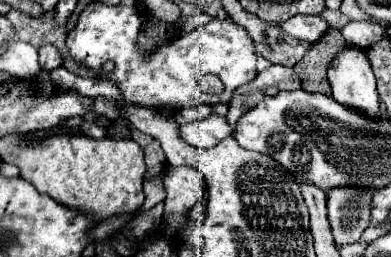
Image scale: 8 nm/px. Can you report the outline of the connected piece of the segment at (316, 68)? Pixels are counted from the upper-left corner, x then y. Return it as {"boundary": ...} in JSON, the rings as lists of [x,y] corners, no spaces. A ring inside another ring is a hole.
{"boundary":[[[330,27],[316,43],[312,43],[306,51],[306,55],[302,57],[300,63],[296,63],[294,71],[296,75],[300,75],[304,91],[316,91],[316,93],[324,93],[330,95],[332,87],[326,79],[326,71],[328,71],[328,63],[332,61],[332,55],[336,55],[336,51],[340,51],[340,47],[344,47],[346,41],[340,33],[340,29]]]}

